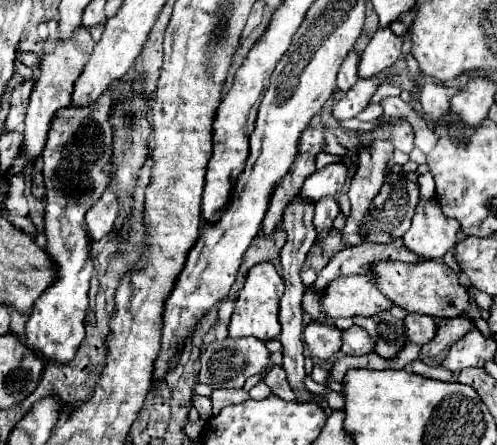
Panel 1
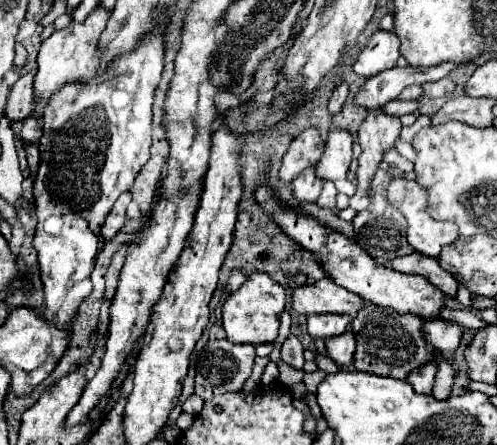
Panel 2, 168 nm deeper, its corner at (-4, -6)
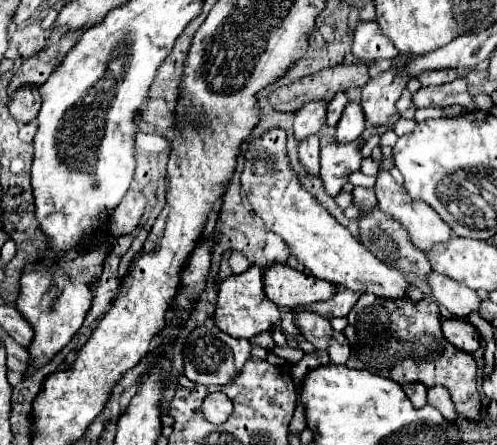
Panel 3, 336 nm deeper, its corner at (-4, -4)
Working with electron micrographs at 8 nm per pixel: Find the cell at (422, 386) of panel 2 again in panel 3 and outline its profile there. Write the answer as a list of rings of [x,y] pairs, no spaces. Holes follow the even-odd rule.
[[[409,382],[409,384],[403,386],[403,390],[405,390],[405,394],[409,396],[409,400],[413,402],[415,408],[421,408],[421,406],[427,404],[427,388],[425,388],[425,384]]]

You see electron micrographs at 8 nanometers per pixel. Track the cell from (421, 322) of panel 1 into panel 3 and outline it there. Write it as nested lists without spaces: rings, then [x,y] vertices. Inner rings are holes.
[[[447,318],[441,322],[443,336],[447,342],[451,342],[455,348],[463,352],[475,352],[479,348],[479,334],[475,326],[463,318]]]

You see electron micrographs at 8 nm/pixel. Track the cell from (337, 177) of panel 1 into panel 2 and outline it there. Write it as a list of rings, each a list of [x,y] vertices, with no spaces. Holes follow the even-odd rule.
[[[345,128],[331,130],[325,142],[325,154],[321,156],[321,162],[317,166],[317,174],[323,180],[335,182],[337,190],[347,196],[355,194],[355,184],[347,180],[347,170],[351,162],[351,144],[353,136],[349,130]]]

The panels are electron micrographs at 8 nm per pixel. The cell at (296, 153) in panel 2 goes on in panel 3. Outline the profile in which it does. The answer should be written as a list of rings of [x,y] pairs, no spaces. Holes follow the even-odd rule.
[[[309,102],[295,112],[295,140],[303,142],[307,136],[317,134],[325,124],[325,102]]]

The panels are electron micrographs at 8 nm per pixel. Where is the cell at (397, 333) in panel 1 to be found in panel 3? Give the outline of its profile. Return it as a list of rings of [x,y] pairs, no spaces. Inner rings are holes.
[[[361,294],[357,304],[353,306],[353,312],[347,316],[349,324],[343,330],[351,344],[351,356],[347,360],[347,368],[357,368],[357,370],[369,370],[373,374],[391,378],[399,384],[407,382],[423,382],[427,388],[431,386],[447,386],[451,392],[451,398],[455,402],[457,412],[465,414],[469,420],[479,420],[479,392],[475,384],[475,360],[471,354],[465,354],[453,344],[449,344],[441,336],[441,324],[439,324],[439,306],[433,300],[421,300],[421,302],[411,302],[411,300],[381,300],[373,294]]]

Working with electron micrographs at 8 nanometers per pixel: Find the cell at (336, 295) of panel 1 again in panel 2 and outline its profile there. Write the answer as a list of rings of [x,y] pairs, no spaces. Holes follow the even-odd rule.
[[[321,278],[313,284],[297,286],[291,292],[291,308],[299,314],[349,314],[353,318],[357,314],[357,310],[363,308],[363,300],[357,294],[351,294],[349,290],[337,286],[329,278]]]

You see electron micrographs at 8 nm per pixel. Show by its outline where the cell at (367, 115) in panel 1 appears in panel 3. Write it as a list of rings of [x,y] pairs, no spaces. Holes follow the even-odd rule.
[[[457,78],[451,84],[445,86],[427,86],[427,88],[419,88],[413,94],[413,104],[415,108],[447,108],[453,104],[461,104],[465,106],[469,112],[477,110],[473,98],[467,92],[467,82],[465,78]]]

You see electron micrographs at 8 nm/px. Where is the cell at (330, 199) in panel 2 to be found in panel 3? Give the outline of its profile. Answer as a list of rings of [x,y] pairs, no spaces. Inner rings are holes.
[[[357,142],[327,144],[321,148],[321,180],[329,196],[337,196],[343,190],[349,174],[361,168],[361,154]]]

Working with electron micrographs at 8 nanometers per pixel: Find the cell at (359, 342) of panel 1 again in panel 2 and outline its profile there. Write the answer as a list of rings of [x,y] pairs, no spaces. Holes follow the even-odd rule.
[[[345,332],[339,334],[337,338],[329,338],[329,342],[325,342],[325,352],[337,366],[349,366],[353,362],[353,352],[355,352],[353,334]]]

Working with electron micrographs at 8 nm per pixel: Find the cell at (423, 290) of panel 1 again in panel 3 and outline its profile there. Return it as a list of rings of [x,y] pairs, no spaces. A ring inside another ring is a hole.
[[[279,128],[269,130],[267,134],[263,134],[257,140],[249,140],[243,144],[243,152],[245,152],[245,168],[241,174],[241,190],[245,194],[245,198],[251,202],[255,214],[263,220],[263,224],[273,230],[275,234],[279,234],[285,244],[289,246],[289,252],[301,262],[305,264],[305,268],[311,270],[313,276],[323,278],[335,286],[343,286],[347,290],[355,290],[355,292],[371,292],[379,298],[407,298],[407,282],[405,276],[383,264],[381,260],[377,260],[357,238],[353,238],[353,234],[341,226],[309,192],[305,192],[297,180],[297,176],[293,174],[293,170],[289,168],[289,158],[287,158],[287,150],[285,150],[285,132]]]

